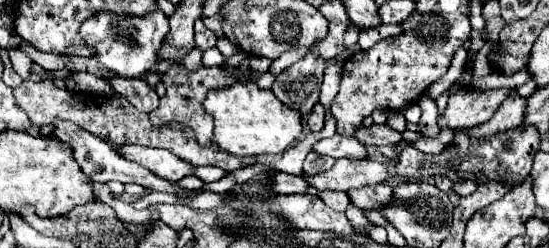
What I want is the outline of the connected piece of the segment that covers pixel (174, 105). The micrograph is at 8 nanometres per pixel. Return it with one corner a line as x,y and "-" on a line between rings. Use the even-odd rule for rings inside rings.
172,63
170,69
164,73
162,83
166,87
166,95
160,99
160,107
150,113
150,121
154,127
166,125
166,123
180,123
186,127
192,127
196,131
196,139
200,145
210,145
212,141
212,129
214,129
214,119
202,109
204,97
210,89
220,89
226,85
232,85
234,79
226,77
220,67
200,67
198,71
188,71
184,65

